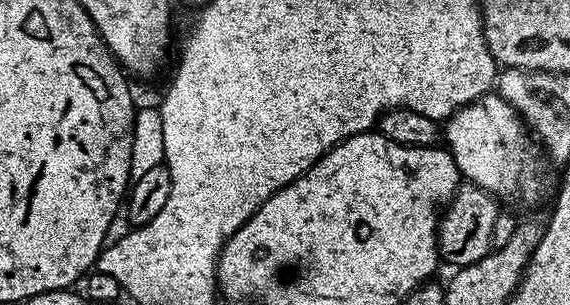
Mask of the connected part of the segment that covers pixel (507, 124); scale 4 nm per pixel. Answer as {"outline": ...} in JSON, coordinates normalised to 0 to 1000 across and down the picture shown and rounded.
{"outline":[[[854,308],[796,370],[779,407],[779,472],[793,505],[805,567],[823,600],[842,610],[861,643],[879,649],[882,659],[886,659],[884,652],[918,656],[923,669],[937,669],[949,649],[953,515],[947,508],[946,475],[930,423],[918,407],[907,361],[879,315]]]}

